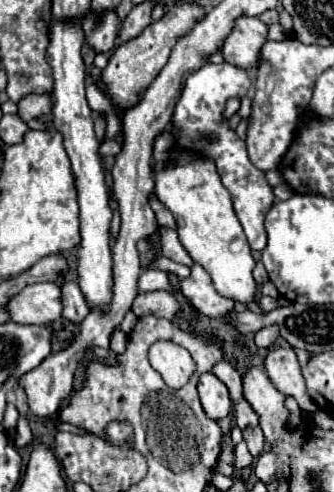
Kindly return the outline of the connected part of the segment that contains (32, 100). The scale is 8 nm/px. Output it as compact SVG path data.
M29 94L19 102L19 116L23 120L33 120L31 116L23 116L23 114L49 114L51 112L51 94Z

